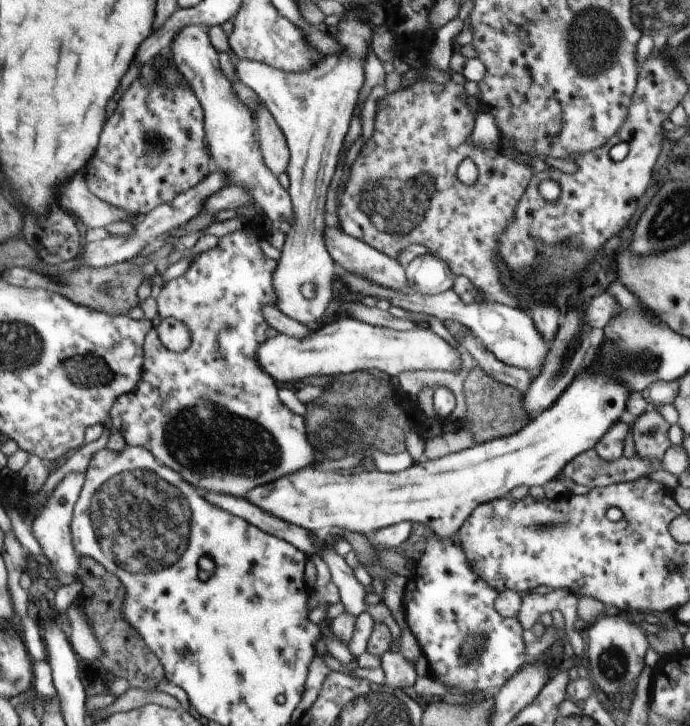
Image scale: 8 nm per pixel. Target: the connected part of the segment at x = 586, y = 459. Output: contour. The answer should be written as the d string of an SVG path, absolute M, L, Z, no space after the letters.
M593 449L570 461L558 474L561 479L571 479L577 485L593 489L638 480L653 470L661 469L659 460L643 460L639 456L621 456L615 462L601 460Z

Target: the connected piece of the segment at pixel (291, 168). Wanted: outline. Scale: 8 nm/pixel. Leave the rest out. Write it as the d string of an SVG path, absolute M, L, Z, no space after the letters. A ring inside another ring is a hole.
M359 2L355 10L343 14L343 18L337 22L337 34L334 36L339 44L339 52L323 55L317 64L305 72L281 72L240 57L234 66L239 81L257 94L260 103L271 114L277 127L281 128L289 148L285 173L289 178L287 192L293 210L293 222L285 235L281 257L274 272L275 307L285 317L310 327L321 323L330 314L327 304L333 296L331 282L335 264L327 253L326 238L321 238L321 232L325 232L323 204L337 164L337 152L343 146L343 136L363 86L363 62L369 52L373 34L369 14Z

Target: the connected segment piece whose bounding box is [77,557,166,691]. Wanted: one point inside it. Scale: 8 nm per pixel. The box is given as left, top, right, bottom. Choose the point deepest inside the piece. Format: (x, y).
(102, 598)

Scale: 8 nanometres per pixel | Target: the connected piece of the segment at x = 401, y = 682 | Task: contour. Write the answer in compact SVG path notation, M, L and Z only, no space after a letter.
M387 650L381 654L381 670L383 670L383 685L391 689L403 691L411 687L415 680L416 672L397 650Z

